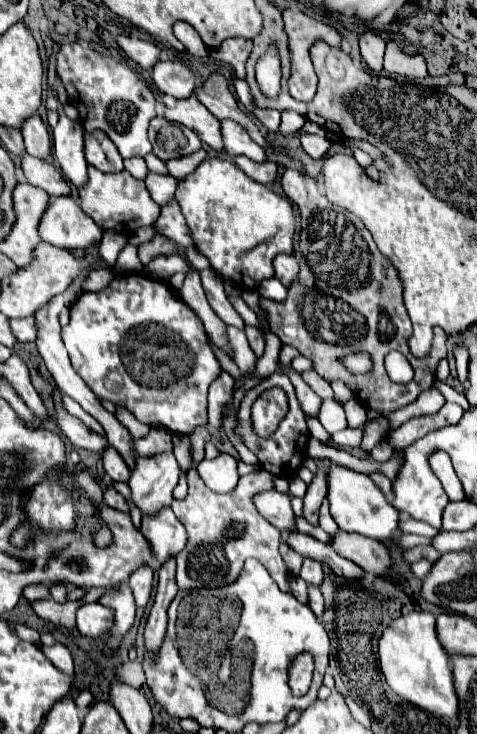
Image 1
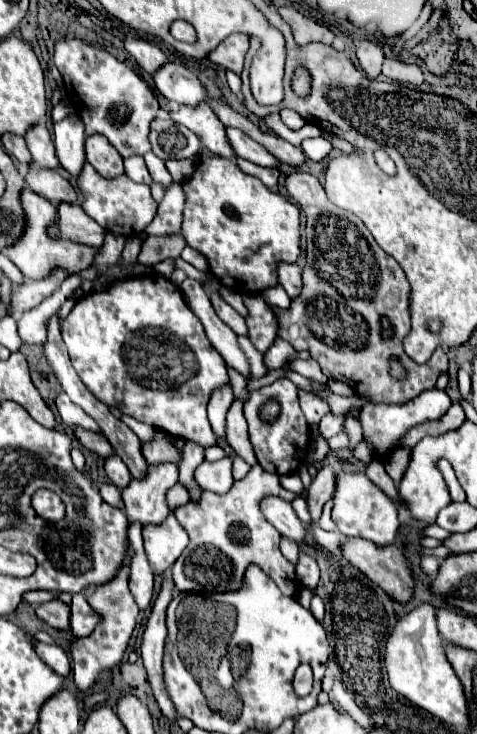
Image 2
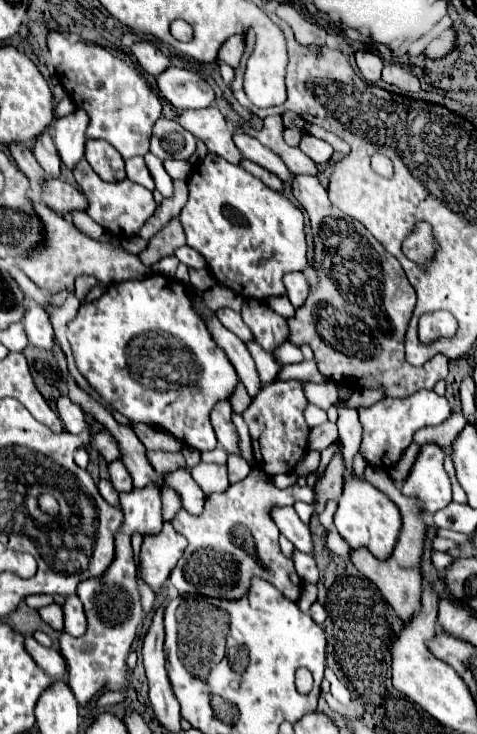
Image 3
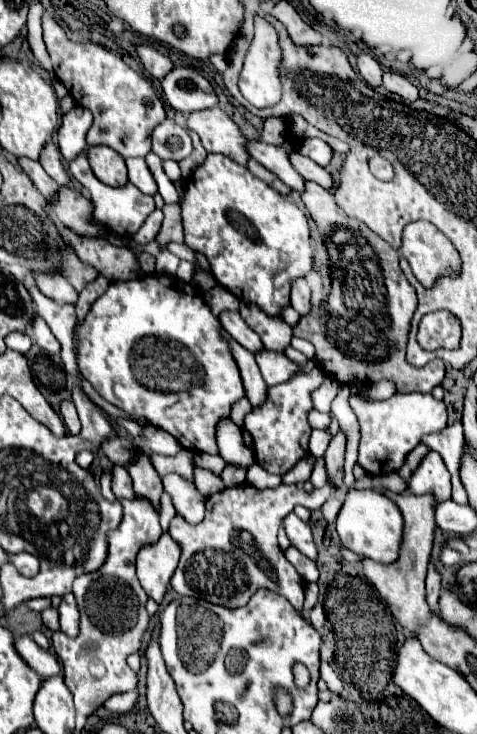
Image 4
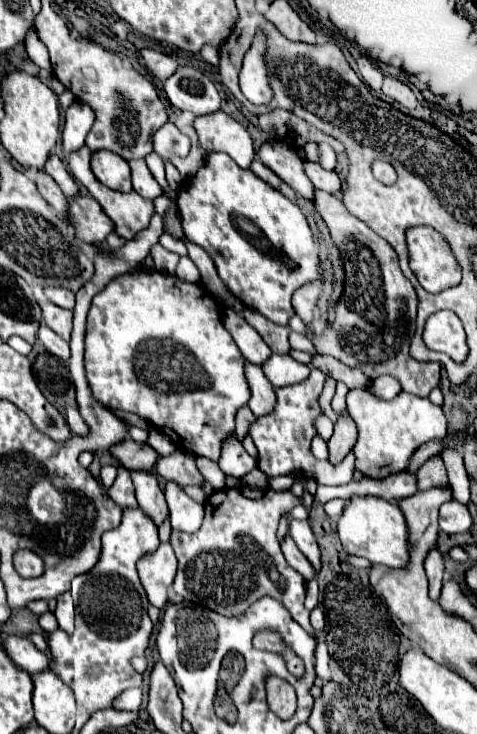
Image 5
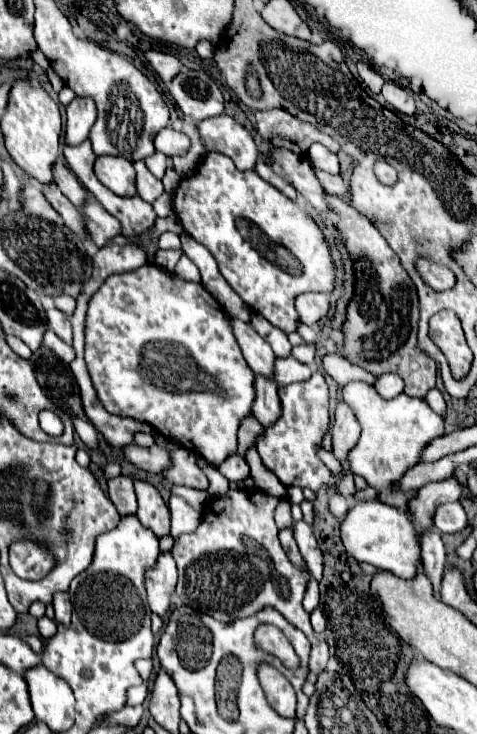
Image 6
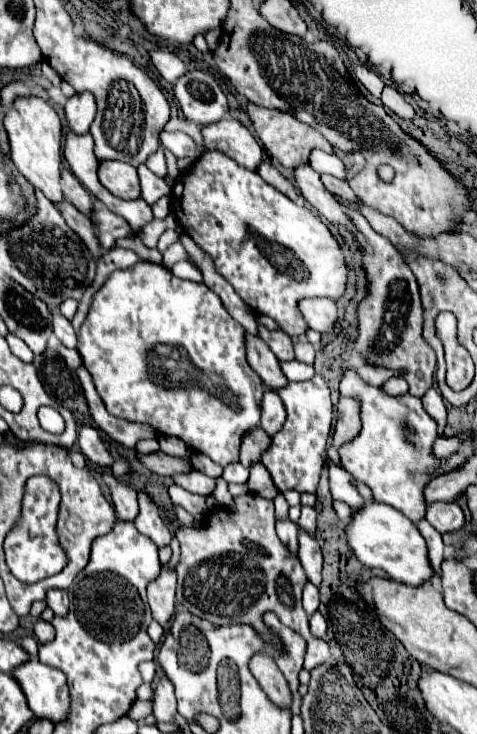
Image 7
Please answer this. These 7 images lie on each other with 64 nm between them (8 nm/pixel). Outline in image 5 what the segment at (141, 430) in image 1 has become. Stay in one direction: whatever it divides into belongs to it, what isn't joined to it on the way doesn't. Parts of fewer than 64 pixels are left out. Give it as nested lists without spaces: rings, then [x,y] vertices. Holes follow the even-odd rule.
[[[150,428],[148,434],[150,434],[148,436],[148,446],[152,446],[160,456],[168,456],[168,454],[172,454],[176,450],[176,446],[170,442],[170,438],[166,434],[162,434],[160,430]]]

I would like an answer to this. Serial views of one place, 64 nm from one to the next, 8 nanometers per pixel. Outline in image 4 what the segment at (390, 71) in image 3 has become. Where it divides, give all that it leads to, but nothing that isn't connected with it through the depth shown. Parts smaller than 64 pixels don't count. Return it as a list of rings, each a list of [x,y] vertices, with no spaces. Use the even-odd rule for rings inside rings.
[[[386,72],[382,86],[384,86],[388,92],[398,94],[406,104],[412,104],[414,100],[418,100],[418,88],[416,88],[408,78],[404,78],[402,74]]]

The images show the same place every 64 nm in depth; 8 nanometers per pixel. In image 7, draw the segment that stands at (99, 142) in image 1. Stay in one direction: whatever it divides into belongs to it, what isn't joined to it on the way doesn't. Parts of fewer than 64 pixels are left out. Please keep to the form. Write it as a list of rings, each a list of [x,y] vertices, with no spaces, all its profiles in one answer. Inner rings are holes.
[[[100,162],[98,168],[100,182],[122,200],[138,200],[140,198],[140,182],[134,166],[126,162]]]

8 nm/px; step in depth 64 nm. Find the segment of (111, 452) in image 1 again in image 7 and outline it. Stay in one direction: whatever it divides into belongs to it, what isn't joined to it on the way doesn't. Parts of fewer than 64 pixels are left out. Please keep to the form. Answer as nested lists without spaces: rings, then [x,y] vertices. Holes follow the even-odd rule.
[[[104,473],[102,480],[104,480],[108,488],[110,488],[110,492],[112,492],[116,516],[118,516],[122,522],[134,522],[134,518],[136,518],[136,514],[138,514],[136,492],[134,492],[128,484],[118,482],[112,474]]]

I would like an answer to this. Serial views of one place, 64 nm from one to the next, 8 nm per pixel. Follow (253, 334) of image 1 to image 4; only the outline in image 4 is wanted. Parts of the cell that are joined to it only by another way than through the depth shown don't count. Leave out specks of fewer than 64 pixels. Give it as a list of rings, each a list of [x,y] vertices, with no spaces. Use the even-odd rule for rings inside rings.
[[[240,302],[240,316],[262,338],[266,350],[284,352],[290,346],[292,328],[282,318],[270,318],[256,304]]]

